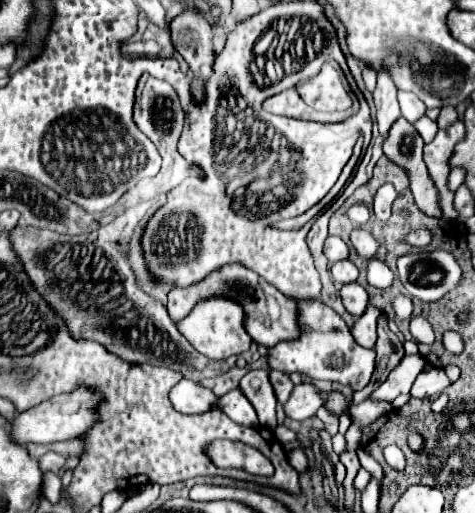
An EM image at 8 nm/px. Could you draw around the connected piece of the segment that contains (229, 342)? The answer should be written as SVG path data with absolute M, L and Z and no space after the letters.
M213 295L205 297L201 303L197 303L193 307L193 311L177 323L177 329L185 335L185 339L203 355L207 355L209 359L227 359L231 355L241 355L245 351L249 351L253 339L249 337L245 325L245 311L241 307L241 303L237 303L231 297L223 297L223 295Z

